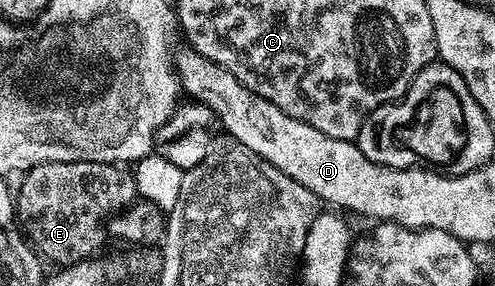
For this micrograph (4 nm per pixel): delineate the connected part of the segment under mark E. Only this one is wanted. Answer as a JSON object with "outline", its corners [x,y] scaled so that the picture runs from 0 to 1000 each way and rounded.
{"outline":[[[97,566],[61,591],[42,629],[44,647],[32,657],[36,794],[87,913],[103,909],[125,937],[196,899],[214,839],[214,780],[244,759],[279,685],[269,598],[210,566]]]}

